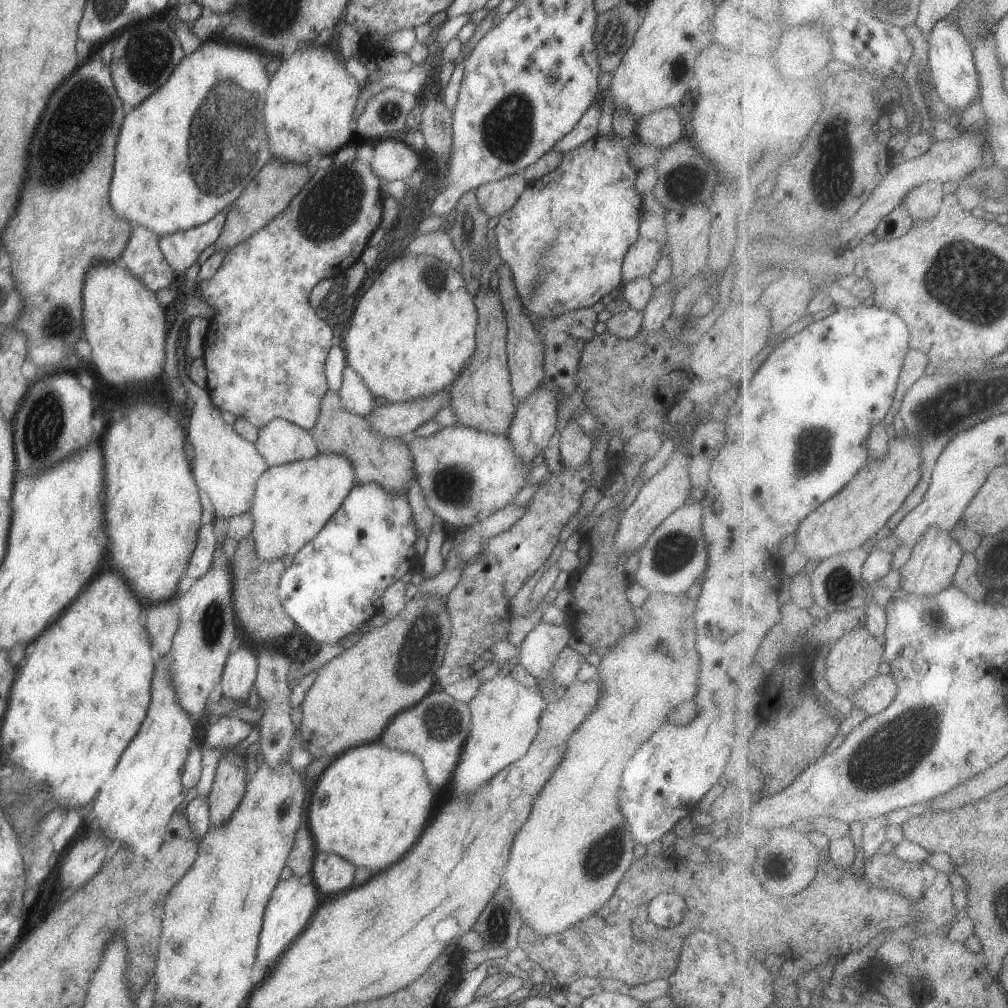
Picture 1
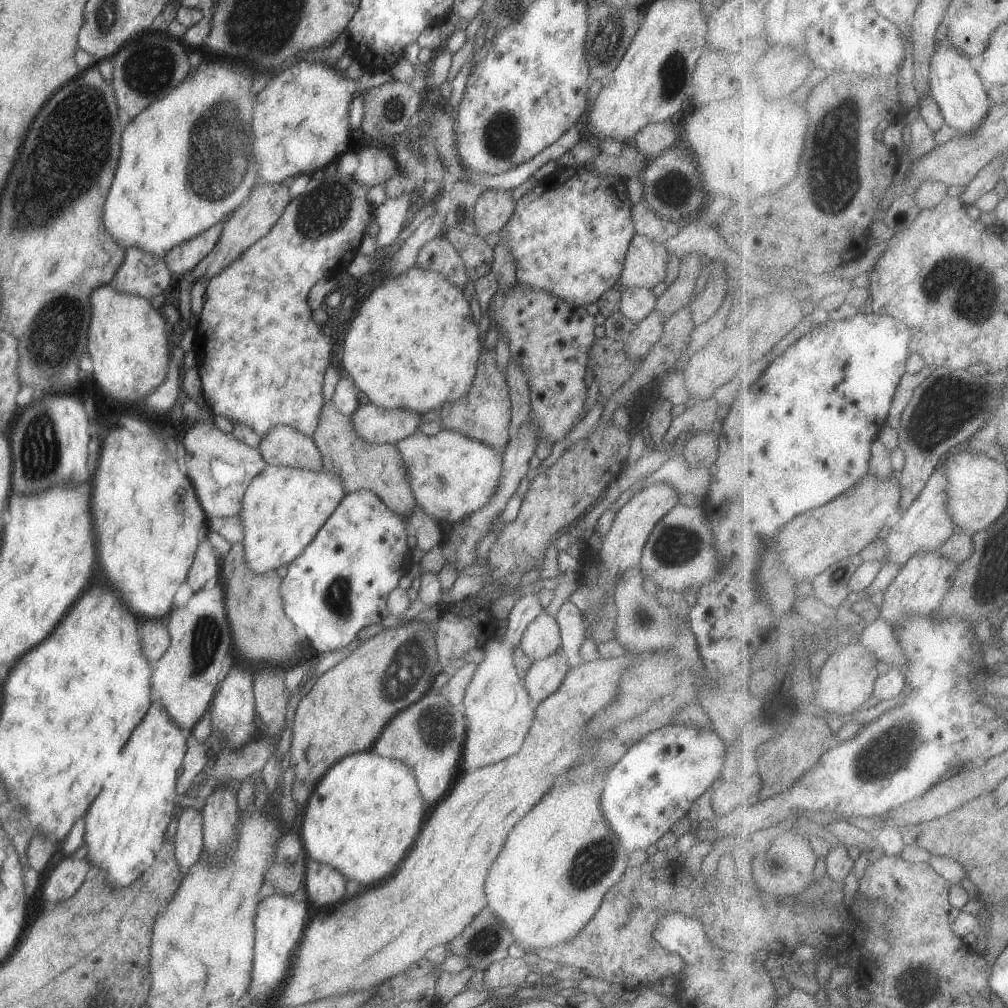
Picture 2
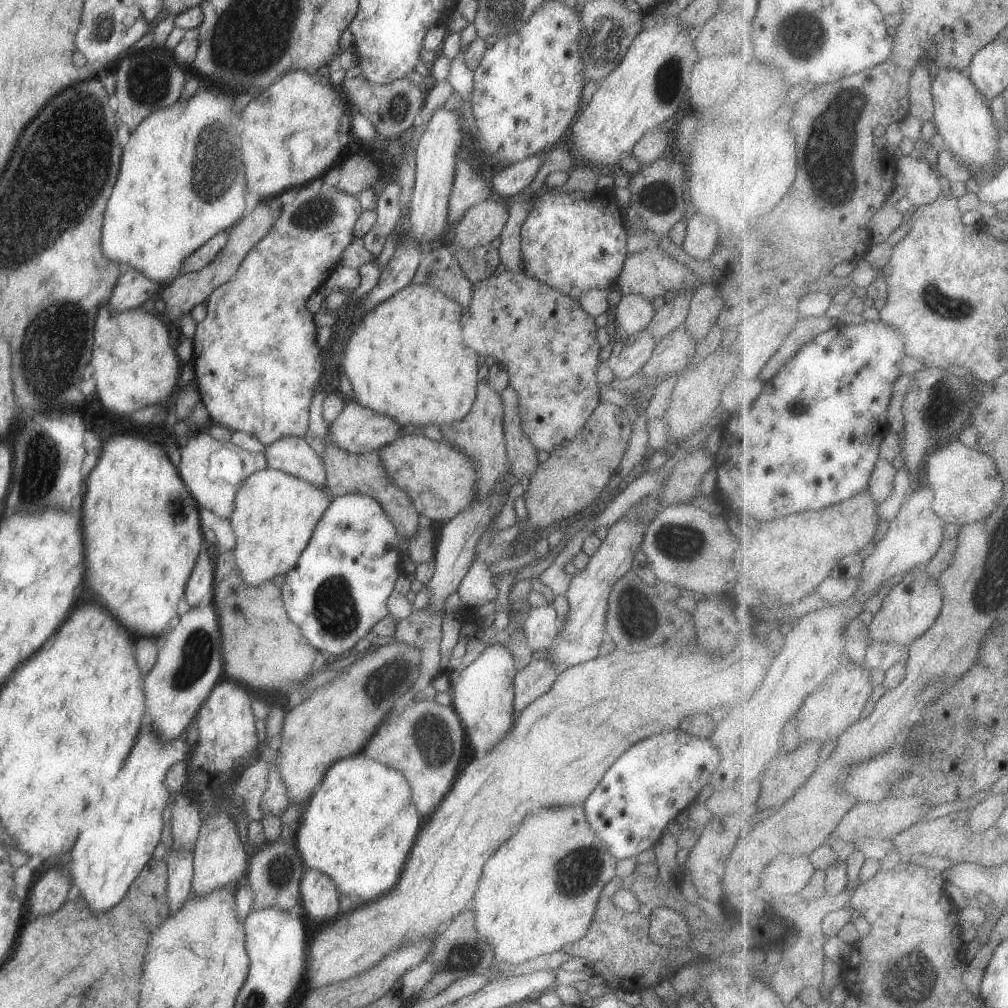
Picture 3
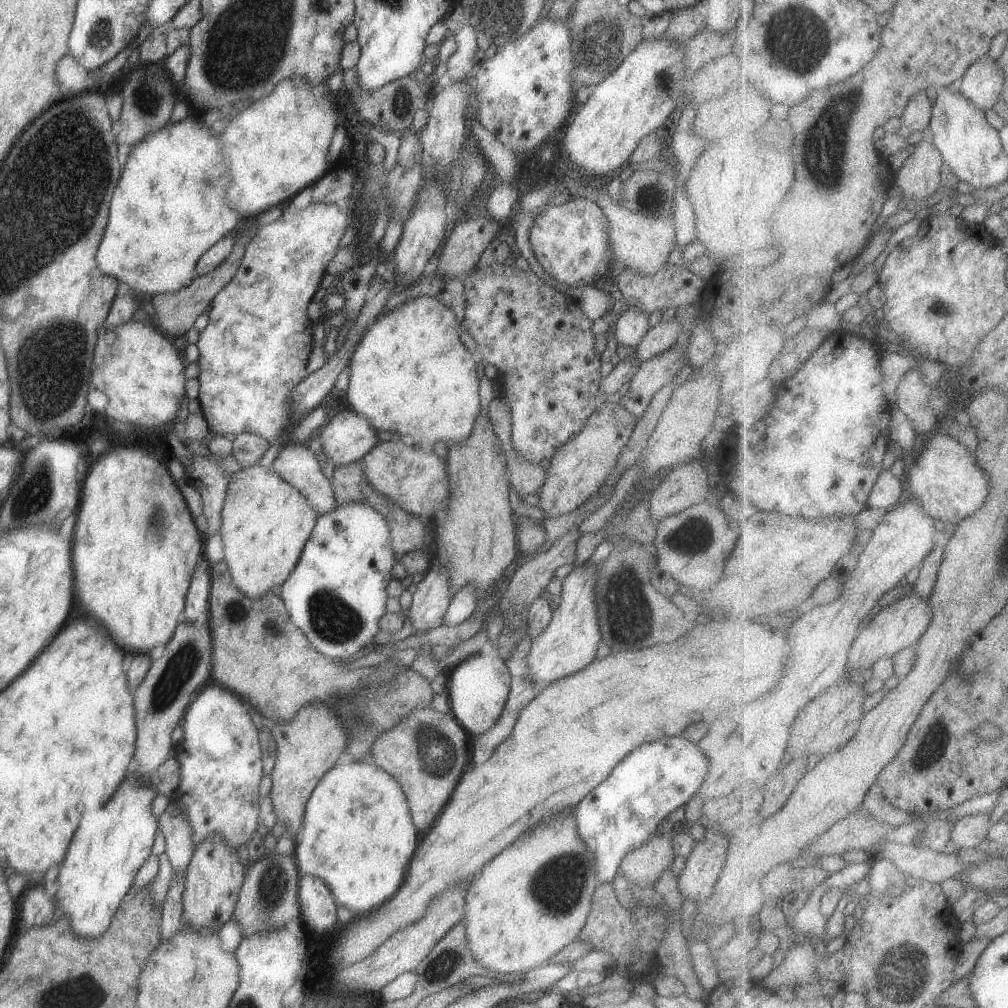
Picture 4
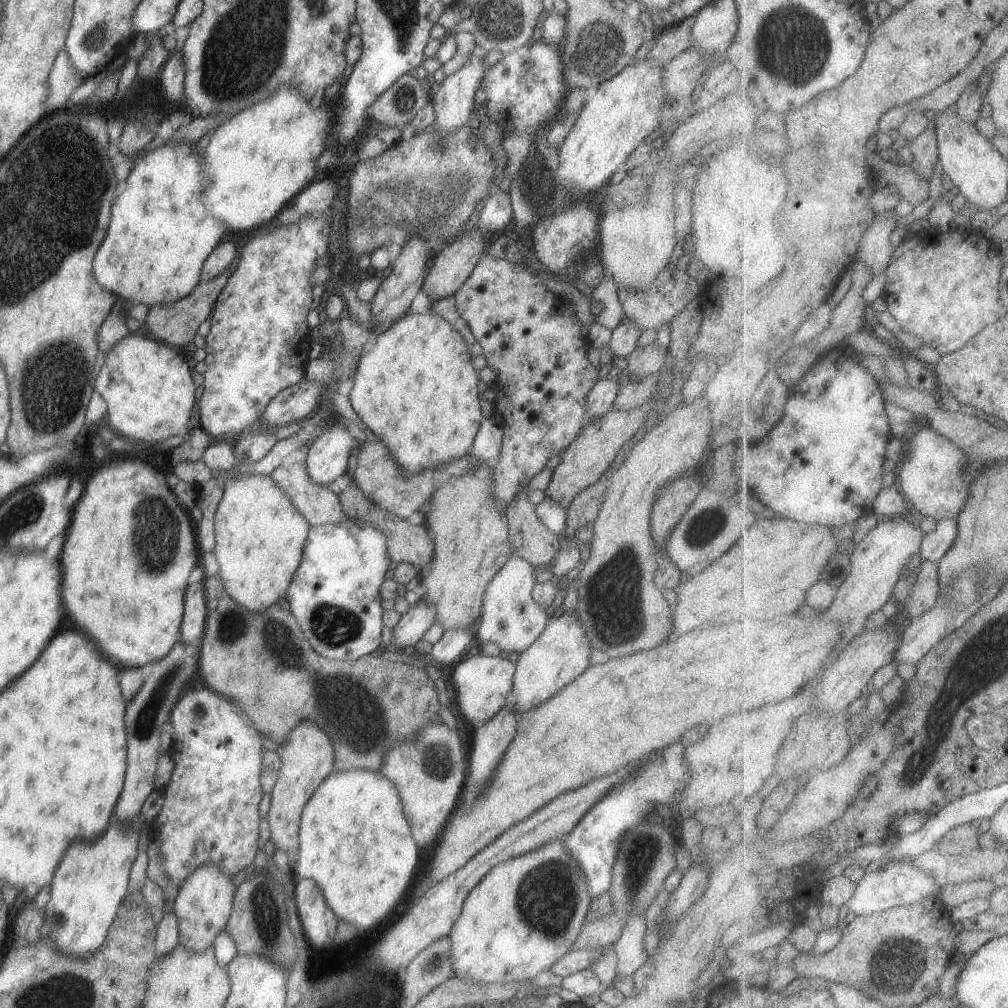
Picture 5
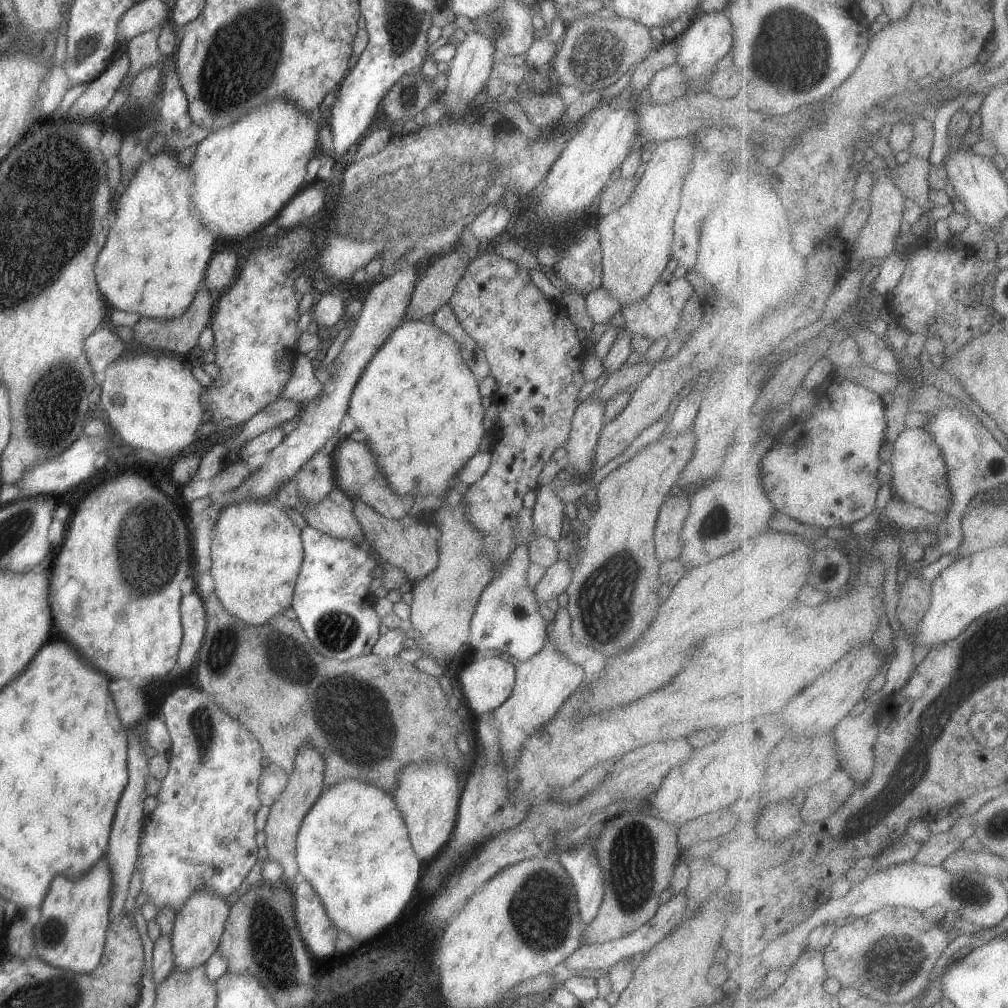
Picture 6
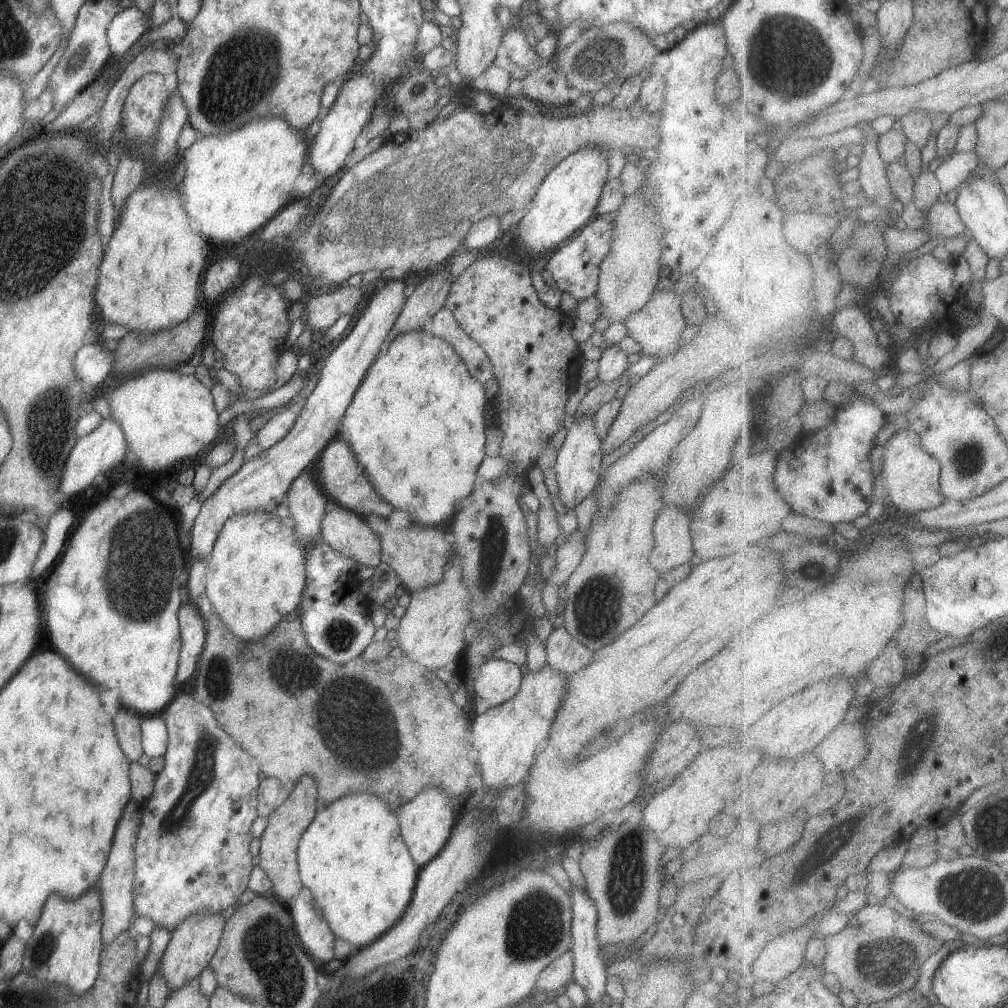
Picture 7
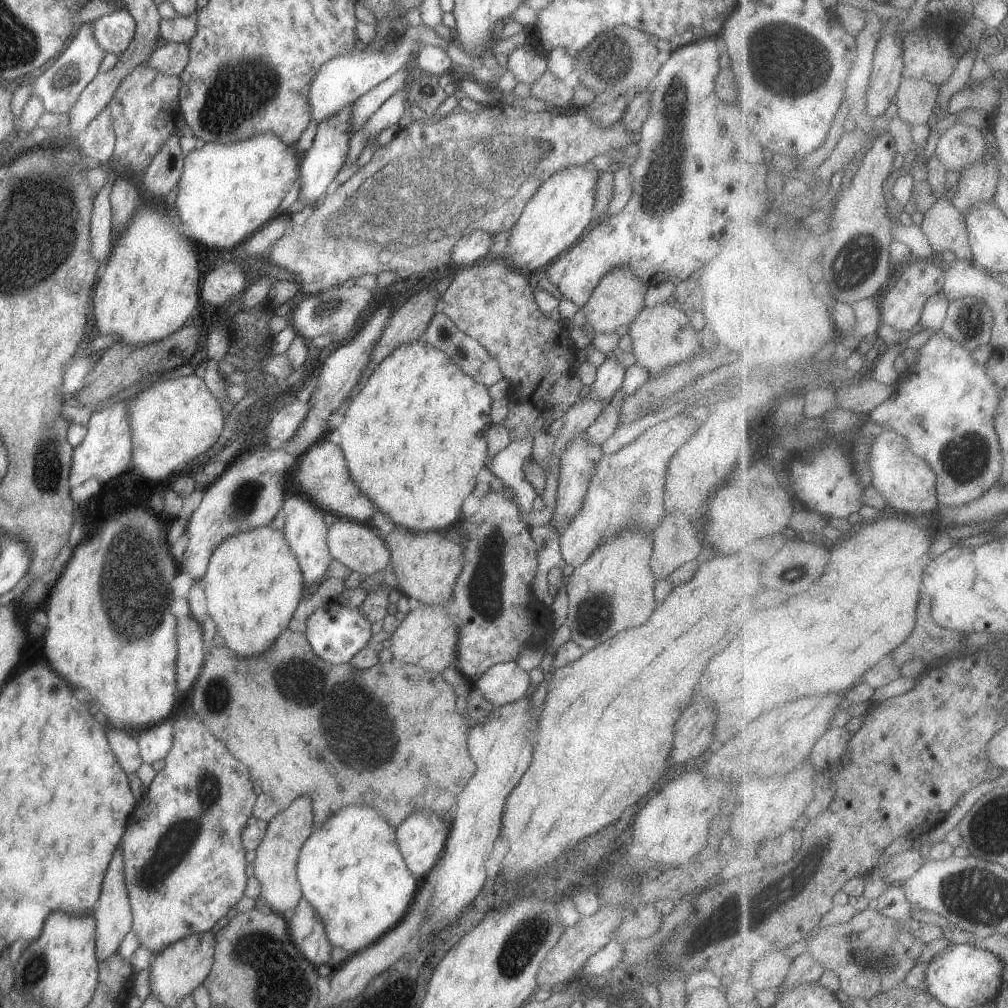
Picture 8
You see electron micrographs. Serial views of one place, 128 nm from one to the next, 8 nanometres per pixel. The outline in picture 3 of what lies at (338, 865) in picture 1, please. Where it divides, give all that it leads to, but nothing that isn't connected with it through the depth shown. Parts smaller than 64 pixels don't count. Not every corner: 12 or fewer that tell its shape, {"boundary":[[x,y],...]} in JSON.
{"boundary":[[306,869],[299,890],[304,916],[338,916],[340,892],[324,872]]}

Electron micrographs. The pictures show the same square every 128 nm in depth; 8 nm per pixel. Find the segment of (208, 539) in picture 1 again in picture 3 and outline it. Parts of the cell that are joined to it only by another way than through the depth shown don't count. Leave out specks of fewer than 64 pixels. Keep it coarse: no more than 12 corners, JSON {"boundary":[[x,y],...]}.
{"boundary":[[204,547],[185,586],[191,608],[213,602],[214,557]]}

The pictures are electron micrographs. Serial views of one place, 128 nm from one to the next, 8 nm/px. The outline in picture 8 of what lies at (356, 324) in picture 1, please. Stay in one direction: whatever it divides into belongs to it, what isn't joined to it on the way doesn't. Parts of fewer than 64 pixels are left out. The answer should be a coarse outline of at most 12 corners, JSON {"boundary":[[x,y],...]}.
{"boundary":[[422,340],[324,440],[396,529],[446,532],[488,465],[489,387]]}

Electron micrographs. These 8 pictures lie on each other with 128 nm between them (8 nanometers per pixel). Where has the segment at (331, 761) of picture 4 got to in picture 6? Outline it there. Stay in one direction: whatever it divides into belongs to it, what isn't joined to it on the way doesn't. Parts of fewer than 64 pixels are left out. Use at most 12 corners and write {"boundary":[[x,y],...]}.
{"boundary":[[306,746],[270,808],[265,847],[291,890],[296,838],[326,789],[322,756]]}

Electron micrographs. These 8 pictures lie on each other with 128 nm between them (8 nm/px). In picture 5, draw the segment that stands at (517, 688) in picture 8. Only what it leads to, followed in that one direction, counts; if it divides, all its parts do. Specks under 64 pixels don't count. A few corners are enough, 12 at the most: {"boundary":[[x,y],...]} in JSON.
{"boundary":[[483,652],[450,680],[478,729],[512,700],[515,664]]}

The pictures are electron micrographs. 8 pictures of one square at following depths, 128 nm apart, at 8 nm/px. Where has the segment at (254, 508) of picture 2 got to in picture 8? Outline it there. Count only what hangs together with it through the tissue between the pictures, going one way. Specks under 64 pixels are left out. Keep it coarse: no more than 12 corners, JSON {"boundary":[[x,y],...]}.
{"boundary":[[283,530],[236,532],[210,557],[208,614],[236,656],[268,650],[303,598]]}

